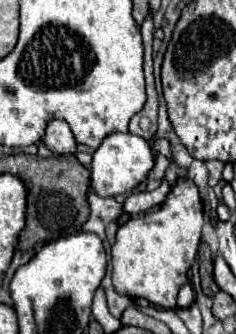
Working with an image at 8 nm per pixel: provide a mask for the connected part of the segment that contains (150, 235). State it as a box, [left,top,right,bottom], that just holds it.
[112,178,204,308]

